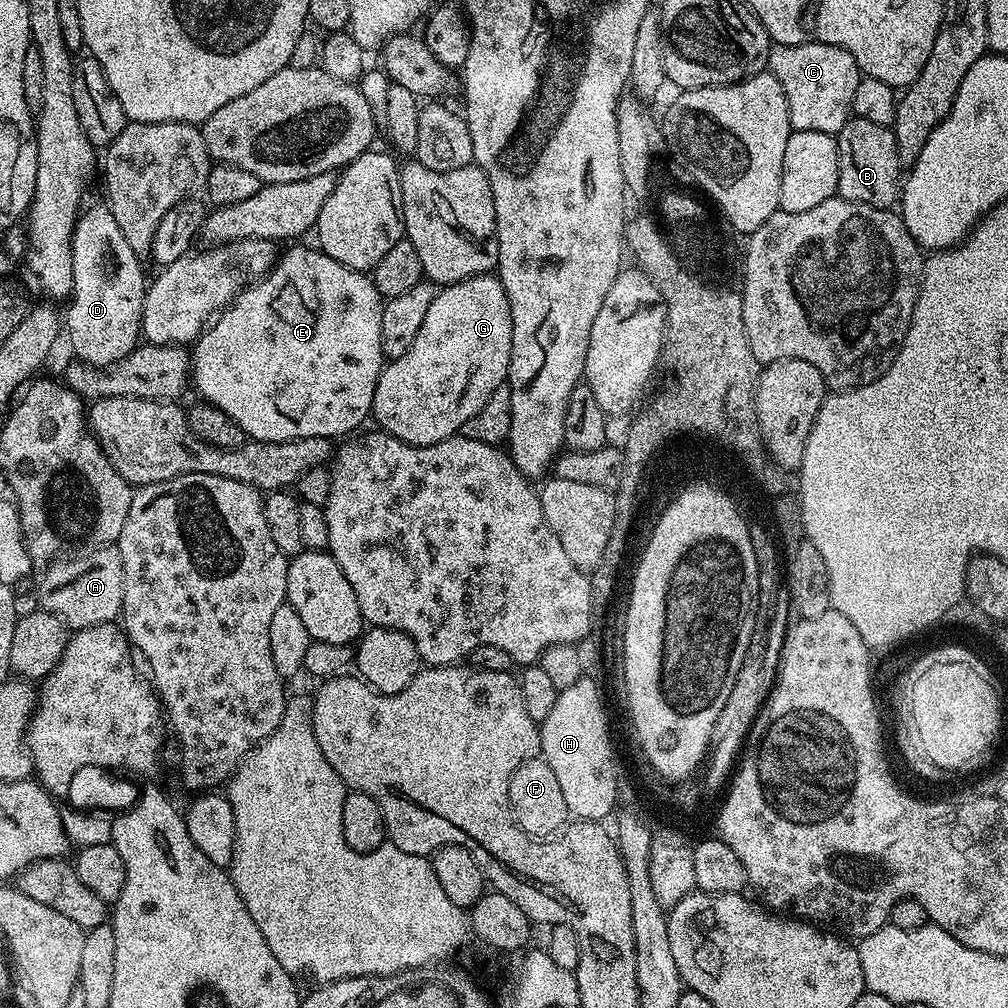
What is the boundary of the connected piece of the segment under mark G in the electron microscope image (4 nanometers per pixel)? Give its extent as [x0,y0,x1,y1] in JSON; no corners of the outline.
[371,275,512,446]

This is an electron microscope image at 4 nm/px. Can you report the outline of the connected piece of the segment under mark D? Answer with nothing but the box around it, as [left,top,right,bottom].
[66,203,146,366]

